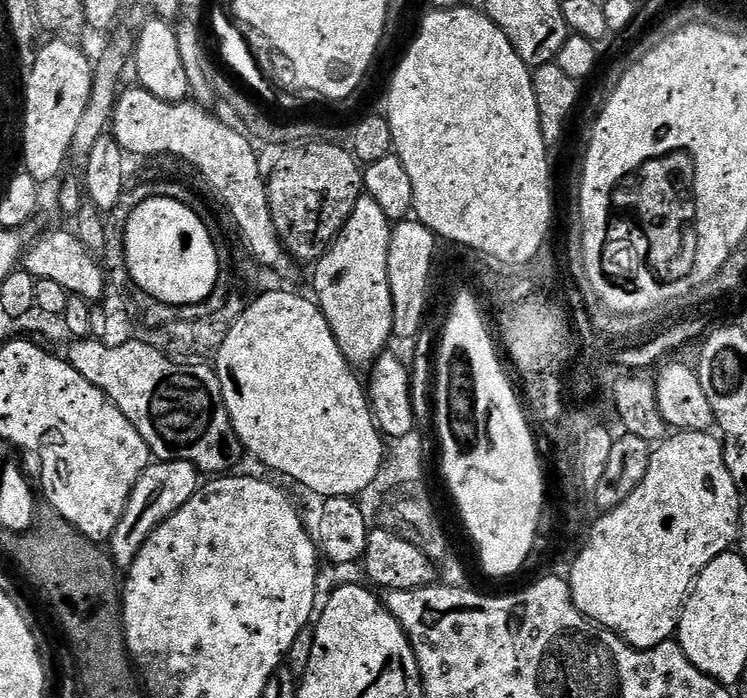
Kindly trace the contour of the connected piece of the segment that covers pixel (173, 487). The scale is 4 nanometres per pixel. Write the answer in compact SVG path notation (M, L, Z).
M172 458L176 460L164 460L153 462L138 478L134 490L130 494L130 502L124 511L124 517L120 519L120 525L116 527L116 536L125 536L133 546L139 546L148 539L149 534L155 530L170 514L174 514L202 487L202 473L190 460Z

